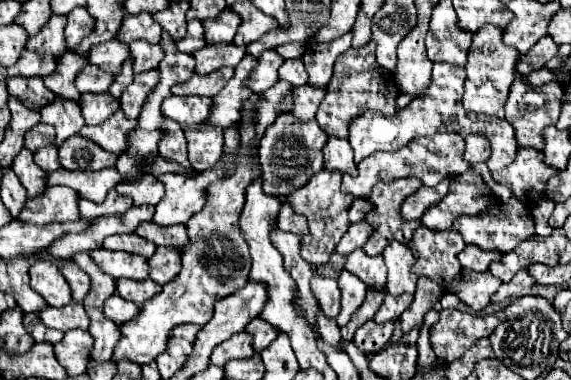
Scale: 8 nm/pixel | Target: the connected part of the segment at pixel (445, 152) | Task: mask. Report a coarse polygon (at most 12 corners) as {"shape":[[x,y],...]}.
{"shape":[[459,133],[421,137],[376,152],[343,175],[343,189],[367,199],[377,181],[419,177],[437,185],[471,165]]}

